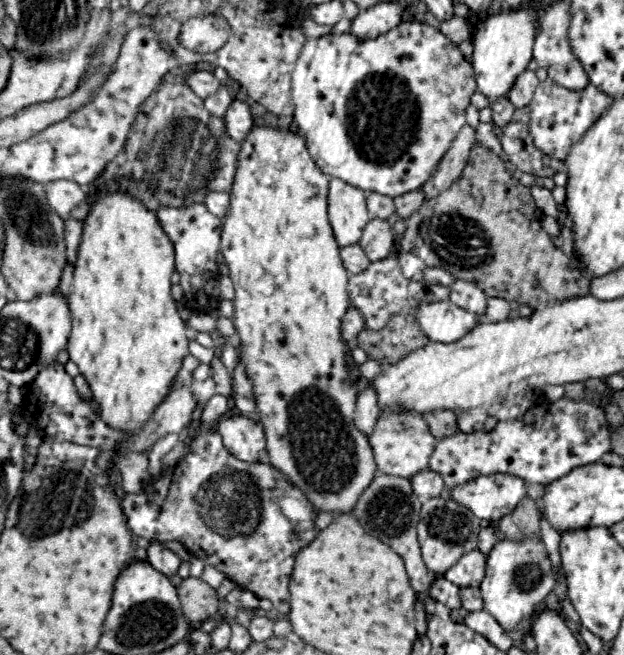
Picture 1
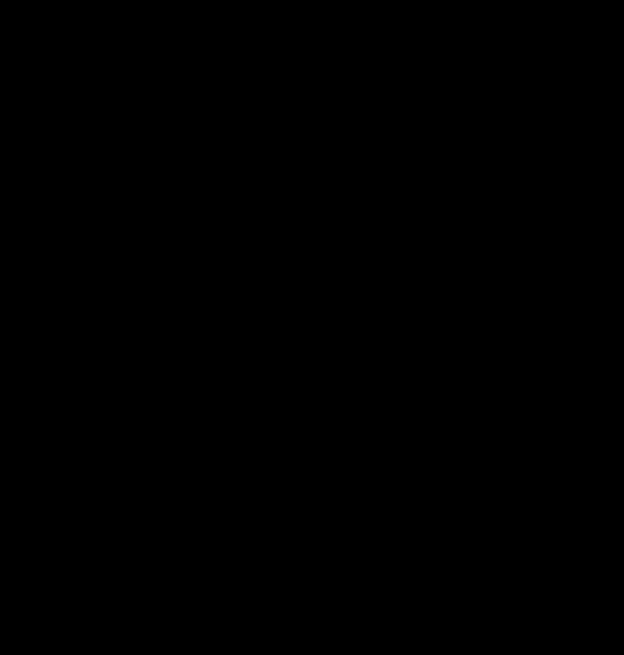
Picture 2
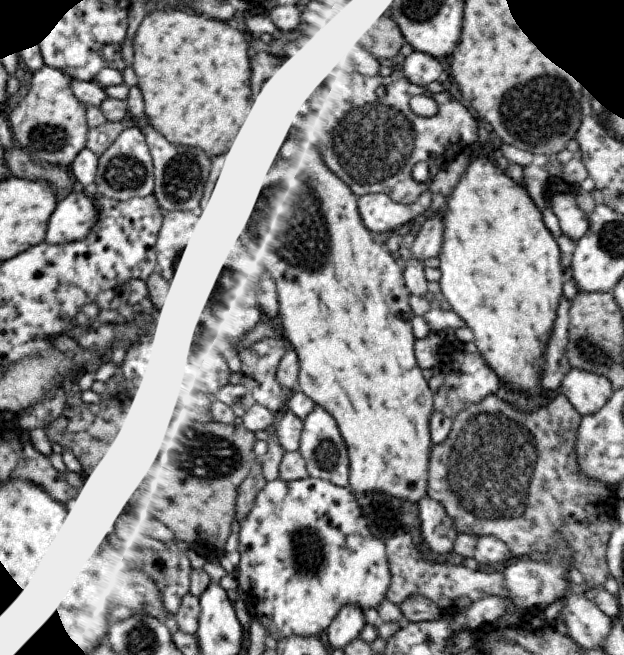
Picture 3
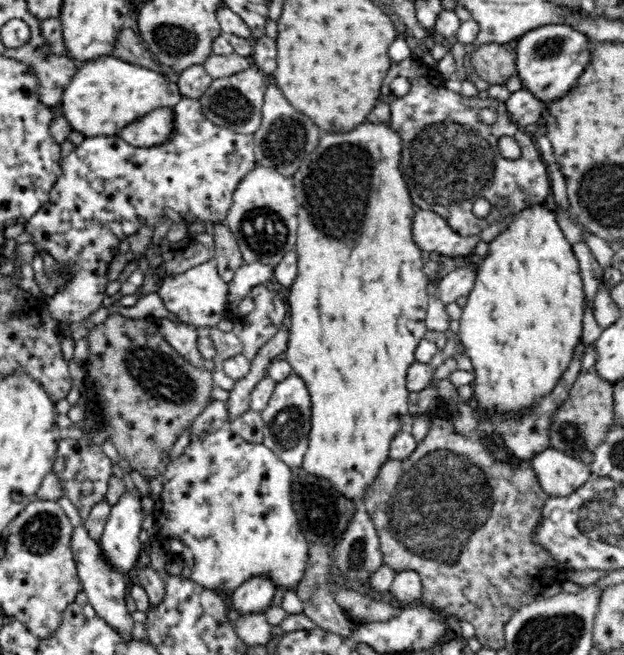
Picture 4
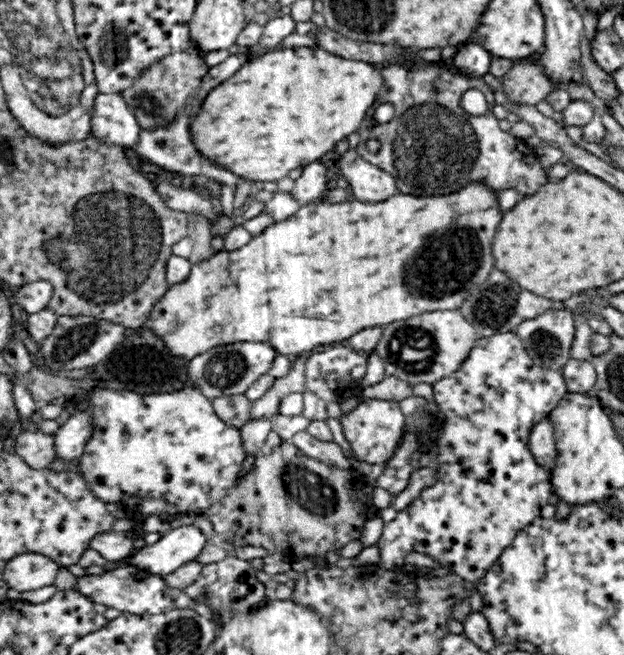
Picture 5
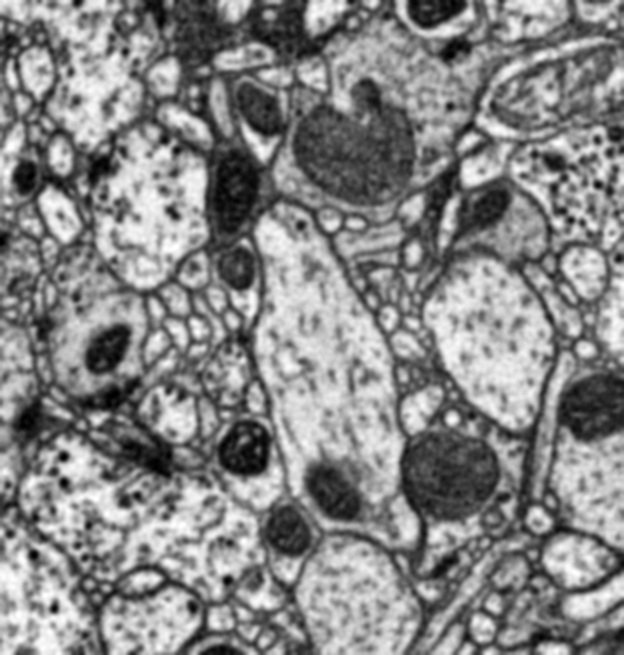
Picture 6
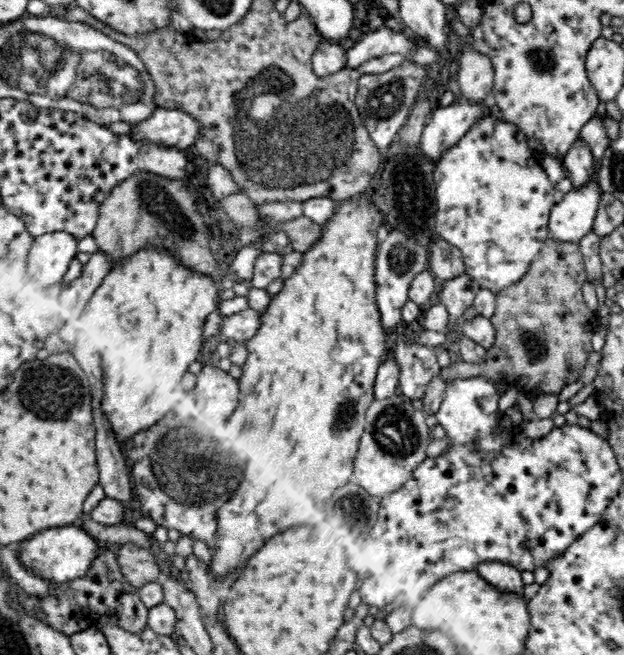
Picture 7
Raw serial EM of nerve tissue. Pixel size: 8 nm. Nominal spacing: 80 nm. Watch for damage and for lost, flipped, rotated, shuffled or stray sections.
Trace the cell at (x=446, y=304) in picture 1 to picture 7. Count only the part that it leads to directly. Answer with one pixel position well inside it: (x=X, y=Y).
(x=469, y=410)

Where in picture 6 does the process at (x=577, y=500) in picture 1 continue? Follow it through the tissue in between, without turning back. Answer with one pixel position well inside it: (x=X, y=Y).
(x=135, y=632)

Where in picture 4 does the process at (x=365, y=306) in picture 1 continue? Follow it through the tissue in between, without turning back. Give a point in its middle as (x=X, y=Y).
(x=258, y=314)

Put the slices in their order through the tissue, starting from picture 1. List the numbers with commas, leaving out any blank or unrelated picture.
1, 3, 4, 5, 6, 7

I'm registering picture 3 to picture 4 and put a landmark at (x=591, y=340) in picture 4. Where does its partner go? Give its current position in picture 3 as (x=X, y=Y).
(x=570, y=256)

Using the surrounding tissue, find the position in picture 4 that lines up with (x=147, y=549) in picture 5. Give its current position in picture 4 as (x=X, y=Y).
(x=134, y=542)

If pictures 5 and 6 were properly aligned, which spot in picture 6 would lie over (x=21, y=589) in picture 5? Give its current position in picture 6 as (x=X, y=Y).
(x=20, y=55)

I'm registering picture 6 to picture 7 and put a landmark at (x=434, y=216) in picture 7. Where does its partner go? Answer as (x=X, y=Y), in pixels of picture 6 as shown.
(x=206, y=226)

